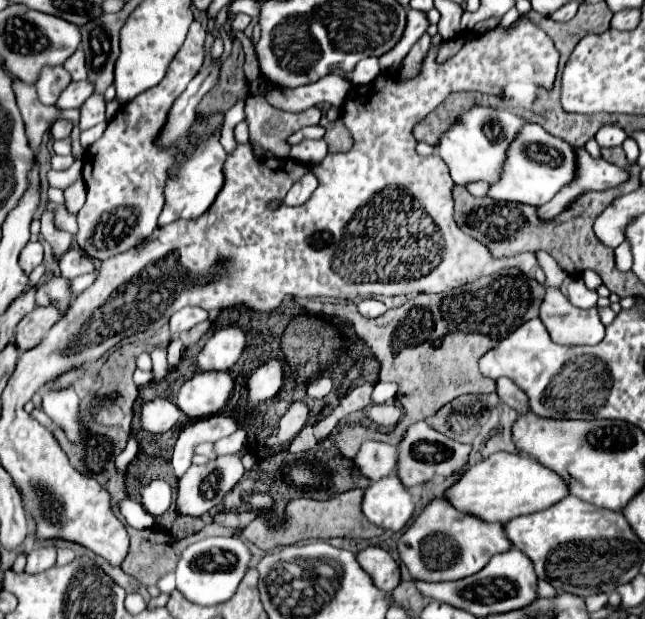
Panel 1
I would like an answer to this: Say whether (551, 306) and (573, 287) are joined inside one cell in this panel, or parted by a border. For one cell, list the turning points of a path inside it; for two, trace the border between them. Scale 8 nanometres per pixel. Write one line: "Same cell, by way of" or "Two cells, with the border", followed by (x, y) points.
Two cells, with the border (560, 291), (566, 296), (566, 299), (570, 301), (572, 305), (574, 305), (574, 307), (579, 307), (580, 309), (587, 310), (597, 307)

